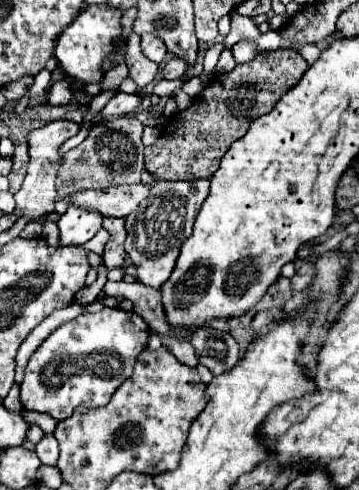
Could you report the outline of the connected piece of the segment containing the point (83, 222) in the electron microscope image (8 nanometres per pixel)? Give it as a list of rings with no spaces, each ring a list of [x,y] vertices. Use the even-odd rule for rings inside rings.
[[[68,207],[68,211],[60,217],[60,245],[84,245],[102,229],[102,215],[92,209]]]

